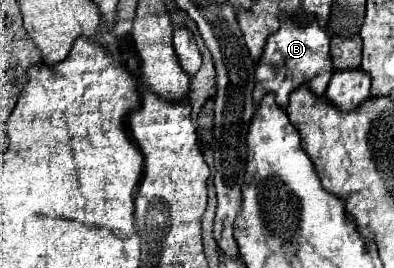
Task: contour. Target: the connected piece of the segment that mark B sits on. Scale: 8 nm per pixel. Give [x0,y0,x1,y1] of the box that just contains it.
[253,17,333,109]

